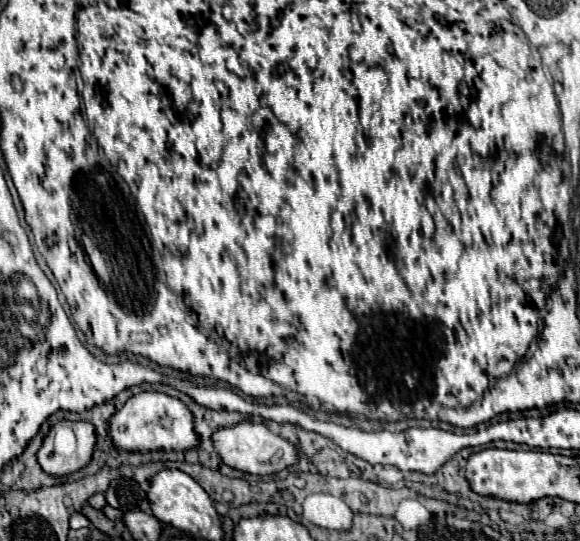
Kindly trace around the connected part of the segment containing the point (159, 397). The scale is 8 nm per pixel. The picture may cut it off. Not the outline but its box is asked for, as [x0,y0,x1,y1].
[110,391,200,451]

